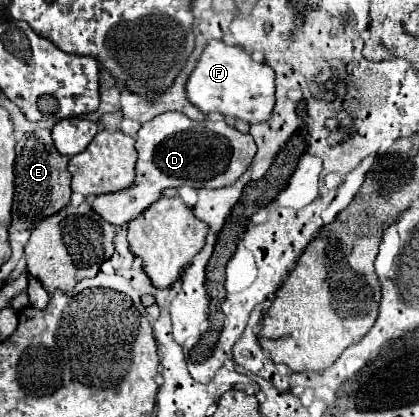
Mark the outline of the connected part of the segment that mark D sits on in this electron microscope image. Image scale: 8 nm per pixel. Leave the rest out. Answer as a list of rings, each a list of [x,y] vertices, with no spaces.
[[[165,112],[141,126],[141,130],[137,132],[135,150],[139,154],[137,166],[135,166],[137,168],[135,182],[125,190],[101,194],[93,202],[93,210],[101,218],[105,218],[107,222],[111,222],[115,226],[125,226],[131,220],[135,220],[137,216],[141,216],[155,200],[159,200],[163,196],[165,188],[179,188],[179,186],[225,188],[225,186],[231,186],[249,168],[249,164],[257,152],[257,146],[255,146],[251,134],[241,134],[239,130],[231,128],[227,122],[207,122],[207,120],[195,122],[195,120],[189,120],[181,112]]]

